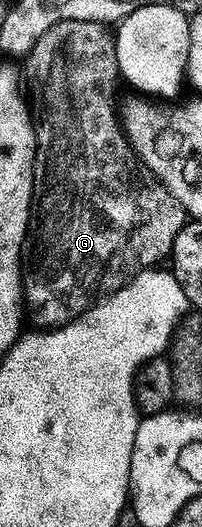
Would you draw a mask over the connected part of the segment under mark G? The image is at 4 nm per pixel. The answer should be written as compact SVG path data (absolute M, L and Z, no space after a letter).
M62 20L58 24L54 24L50 28L46 28L46 32L42 32L42 36L34 44L34 48L28 55L23 59L24 62L24 78L22 74L22 82L28 85L28 94L26 90L26 98L30 103L31 113L34 115L34 125L36 127L36 155L34 156L34 168L32 169L32 208L30 211L30 217L28 220L28 234L24 237L22 243L22 277L24 279L24 295L26 297L27 307L30 309L30 314L37 318L41 323L39 324L44 328L55 328L57 326L65 326L68 322L73 322L78 316L85 314L88 309L95 306L97 302L102 298L108 297L118 288L122 288L127 284L135 274L139 274L142 270L151 270L153 268L159 267L160 262L169 257L172 253L172 245L174 240L178 236L178 232L184 227L186 221L186 215L182 204L178 204L178 200L174 200L174 196L170 196L170 192L166 189L163 184L160 183L156 177L150 172L150 168L145 166L141 161L136 150L133 149L131 143L128 142L127 133L122 125L121 115L118 110L115 110L116 106L116 81L119 83L121 81L120 69L118 68L118 60L116 59L116 35L105 23L102 22L91 22L90 20Z

